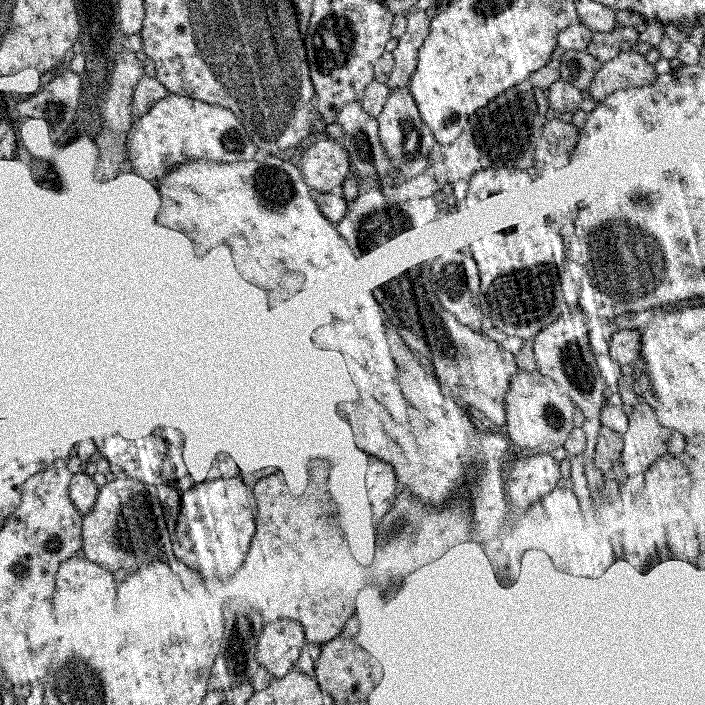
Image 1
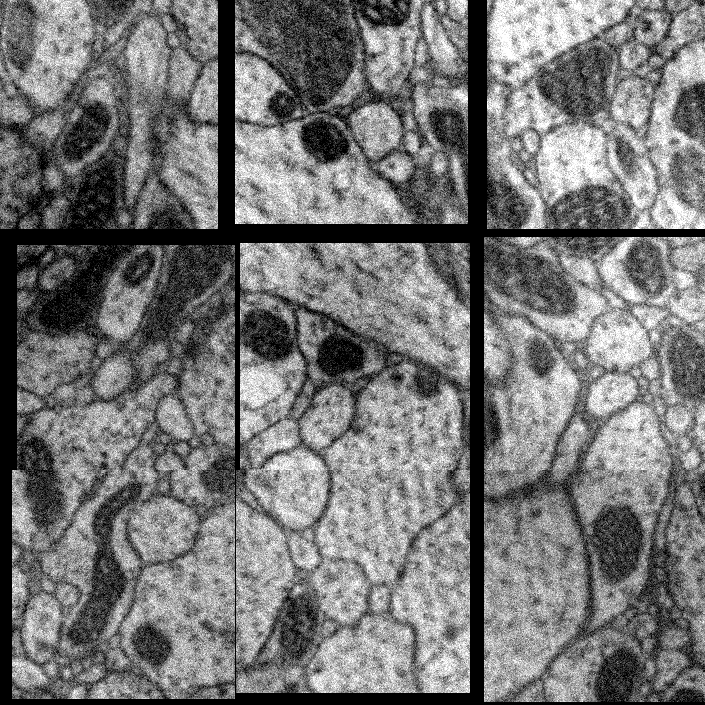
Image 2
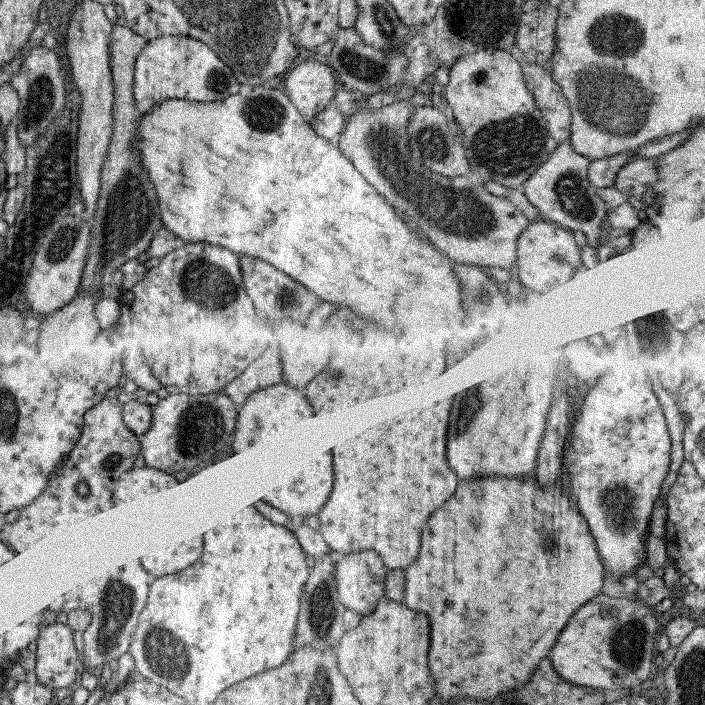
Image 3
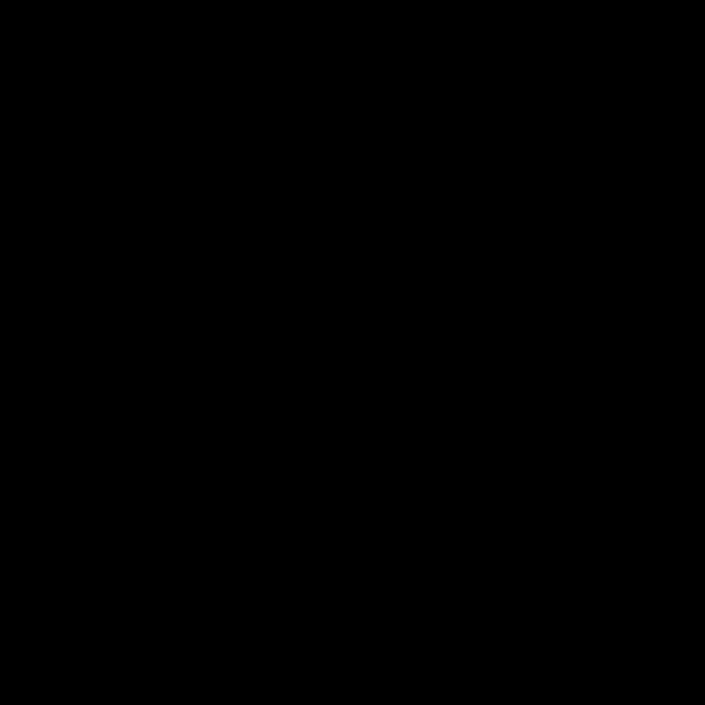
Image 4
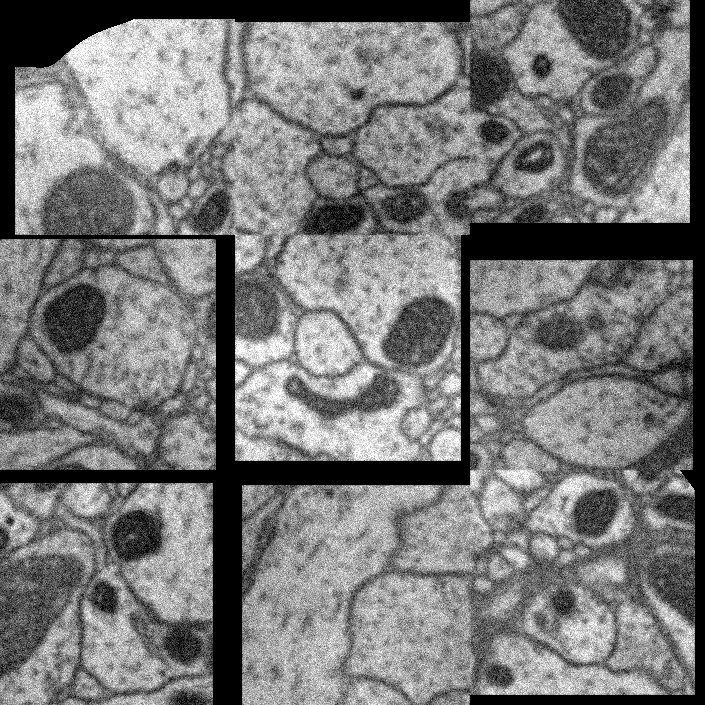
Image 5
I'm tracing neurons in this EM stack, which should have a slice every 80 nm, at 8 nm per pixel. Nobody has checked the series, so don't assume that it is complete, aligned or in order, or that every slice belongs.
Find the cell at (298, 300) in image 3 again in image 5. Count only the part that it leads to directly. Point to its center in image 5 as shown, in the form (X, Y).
(69, 259)

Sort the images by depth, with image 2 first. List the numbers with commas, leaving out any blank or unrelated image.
2, 3, 1, 5

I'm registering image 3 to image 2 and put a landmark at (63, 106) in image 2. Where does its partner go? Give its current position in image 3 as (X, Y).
(8, 89)

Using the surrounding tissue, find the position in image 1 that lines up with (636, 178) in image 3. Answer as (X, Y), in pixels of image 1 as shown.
(637, 349)

